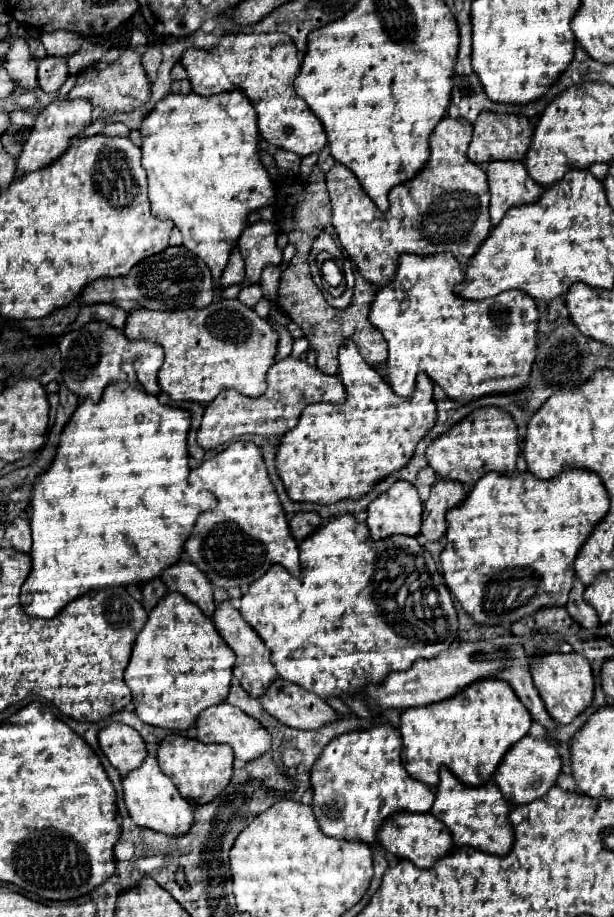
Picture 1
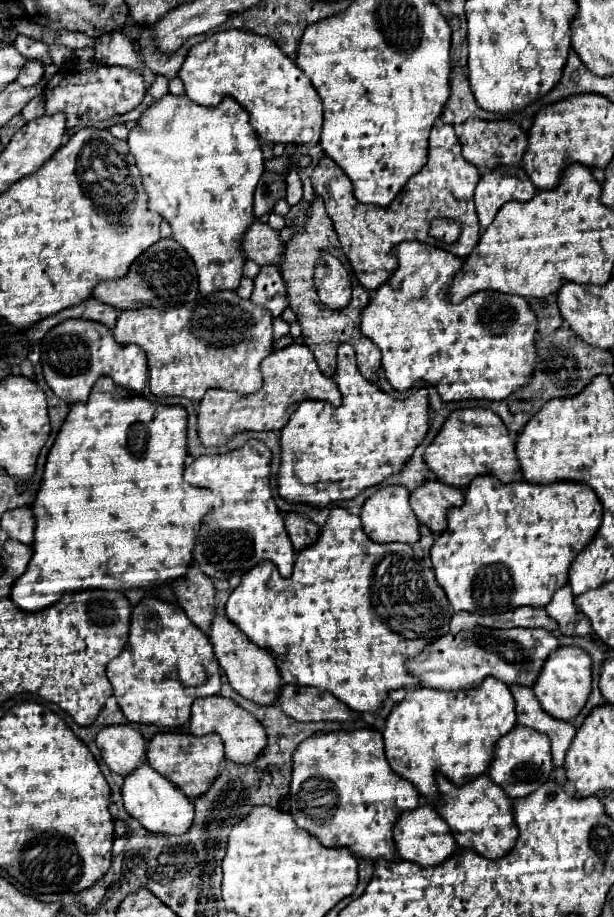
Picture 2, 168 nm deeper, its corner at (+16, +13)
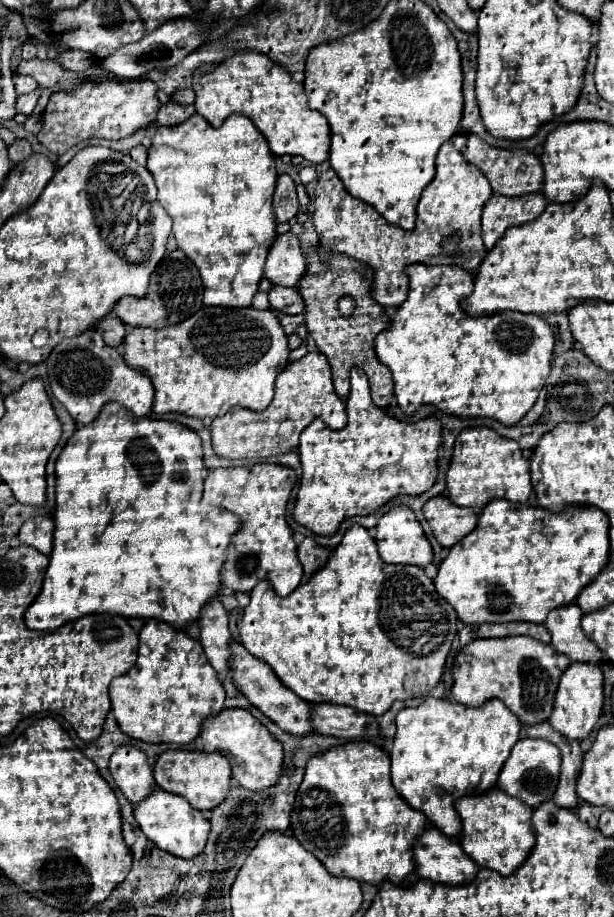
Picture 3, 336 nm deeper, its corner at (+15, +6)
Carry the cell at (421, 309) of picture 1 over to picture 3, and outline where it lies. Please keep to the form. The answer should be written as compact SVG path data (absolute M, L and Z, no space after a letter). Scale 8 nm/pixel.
M409 265L409 297L393 315L391 327L375 339L375 351L389 367L395 381L395 397L405 415L413 415L421 405L435 405L445 415L489 417L505 427L517 425L537 401L551 371L555 337L547 321L539 315L505 311L487 317L469 317L459 309L459 301L469 297L473 277L457 265Z

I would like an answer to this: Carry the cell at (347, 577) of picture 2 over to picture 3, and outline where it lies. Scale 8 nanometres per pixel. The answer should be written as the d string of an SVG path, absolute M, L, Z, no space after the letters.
M353 527L345 533L341 545L335 549L333 557L327 561L327 567L321 569L319 573L315 573L311 577L309 583L299 585L291 595L287 597L279 597L277 593L273 593L273 589L269 589L269 585L265 585L265 581L261 581L261 585L257 585L257 589L253 589L253 593L249 593L251 603L245 607L245 613L239 621L239 633L243 639L243 647L257 659L265 661L275 675L281 679L283 685L287 685L293 693L297 693L301 699L309 701L309 703L335 703L335 705L349 705L353 709L359 709L361 713L369 713L369 715L383 715L385 711L391 709L391 705L395 701L405 701L405 699L413 699L413 697L427 697L427 693L441 681L443 677L443 669L451 651L451 643L457 635L457 613L455 609L435 591L433 581L425 575L423 569L417 567L401 567L401 565L385 565L377 553L377 545L371 537L371 533L363 527Z

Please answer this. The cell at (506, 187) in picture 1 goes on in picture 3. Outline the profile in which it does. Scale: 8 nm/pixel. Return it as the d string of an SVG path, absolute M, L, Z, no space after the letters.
M529 193L525 197L493 195L483 209L483 243L487 251L505 235L509 227L525 225L545 211L545 197Z

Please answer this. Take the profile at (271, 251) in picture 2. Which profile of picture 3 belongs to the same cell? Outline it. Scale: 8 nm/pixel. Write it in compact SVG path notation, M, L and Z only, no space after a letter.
M291 231L279 235L265 263L265 277L273 285L297 287L305 273L307 273L307 265L299 239Z

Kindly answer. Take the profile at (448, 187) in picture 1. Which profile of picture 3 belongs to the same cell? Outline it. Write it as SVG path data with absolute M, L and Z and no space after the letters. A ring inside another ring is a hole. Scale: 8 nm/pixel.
M449 141L439 149L437 175L425 187L417 205L417 225L413 231L405 231L387 223L371 205L351 197L337 173L329 169L319 177L315 189L313 225L319 235L321 257L327 259L331 253L345 253L347 257L369 263L375 271L373 299L383 307L399 307L409 293L409 277L405 275L407 265L445 263L465 267L465 271L475 271L481 265L487 253L481 239L481 211L491 195L493 189L485 175L475 165L469 165ZM453 233L459 235L459 247L453 255L445 255L441 251L443 239Z

